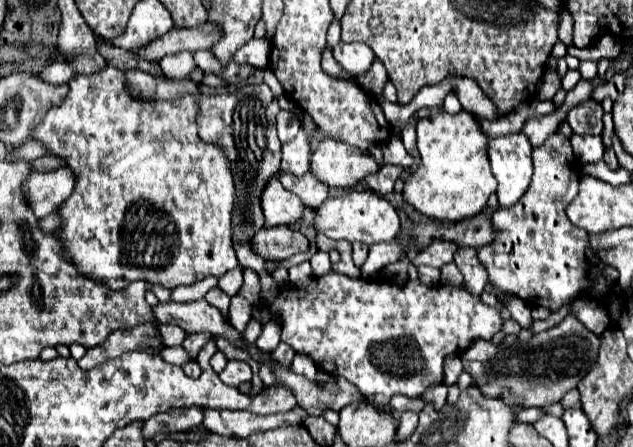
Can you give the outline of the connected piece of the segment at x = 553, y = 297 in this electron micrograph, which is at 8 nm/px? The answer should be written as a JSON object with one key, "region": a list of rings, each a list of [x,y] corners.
{"region":[[[562,134],[550,136],[542,146],[534,148],[534,176],[528,192],[512,208],[498,208],[492,214],[494,224],[494,242],[478,248],[478,260],[486,268],[490,282],[502,292],[520,296],[528,306],[546,306],[556,312],[566,300],[576,296],[590,294],[594,280],[602,274],[606,264],[602,264],[598,252],[590,248],[590,236],[586,230],[570,224],[566,216],[568,204],[578,194],[578,176],[582,170],[580,160],[574,156],[570,140]]]}

